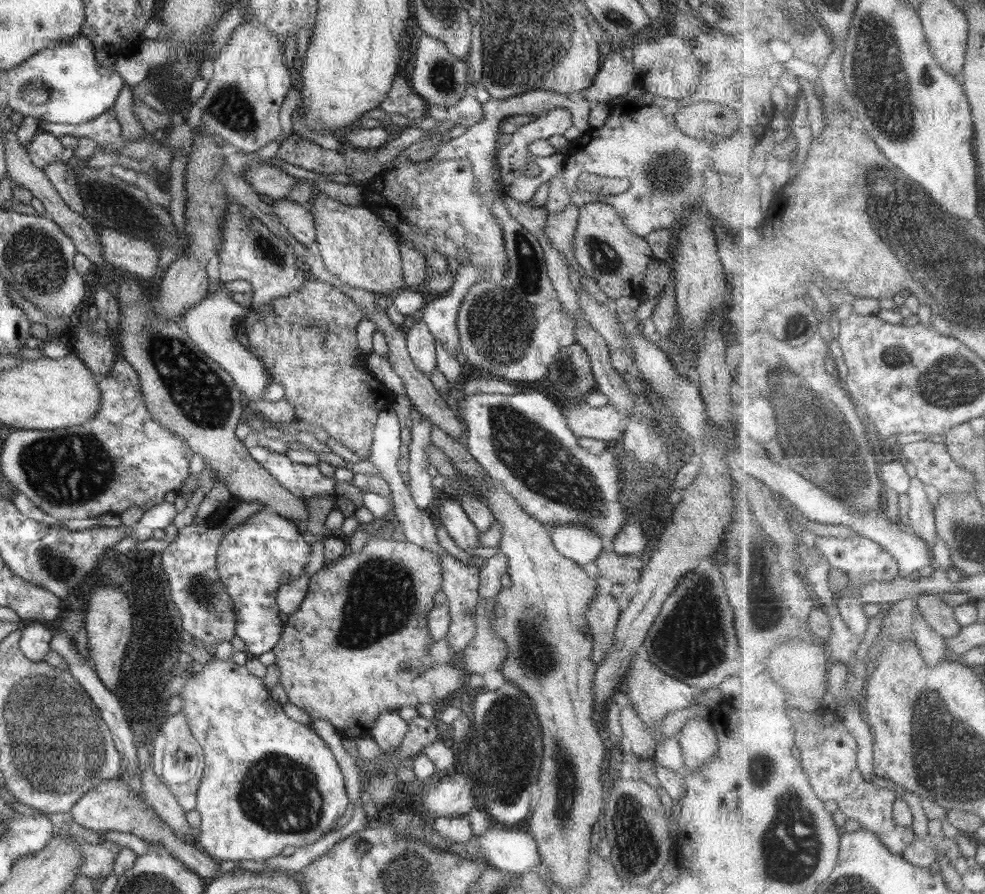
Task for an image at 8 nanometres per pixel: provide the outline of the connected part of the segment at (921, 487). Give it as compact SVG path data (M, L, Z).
M914 475L912 478L907 496L910 499L910 510L907 513L908 526L912 528L913 533L928 541L930 547L934 549L939 536L936 509L926 494L925 482L919 476Z

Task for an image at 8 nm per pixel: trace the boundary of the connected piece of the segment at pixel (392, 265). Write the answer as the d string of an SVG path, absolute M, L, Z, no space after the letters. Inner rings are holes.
M321 192L315 196L310 212L314 217L316 227L314 250L318 251L325 267L339 278L341 284L360 288L377 296L394 295L406 288L399 244L394 239L394 234L390 231L388 223L384 223L384 219L380 219L378 213L374 213L364 204L359 206L346 205Z

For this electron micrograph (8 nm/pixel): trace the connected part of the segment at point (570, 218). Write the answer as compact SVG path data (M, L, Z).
M568 204L562 212L548 214L546 225L544 225L544 234L550 240L550 244L568 260L572 270L583 274L583 268L574 259L574 247L572 247L577 220L578 207L574 204Z

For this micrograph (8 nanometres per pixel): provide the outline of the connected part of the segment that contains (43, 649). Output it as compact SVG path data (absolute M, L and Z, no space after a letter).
M27 623L27 626L20 630L19 649L30 660L39 661L44 659L48 653L51 641L55 635L51 628L44 623Z

